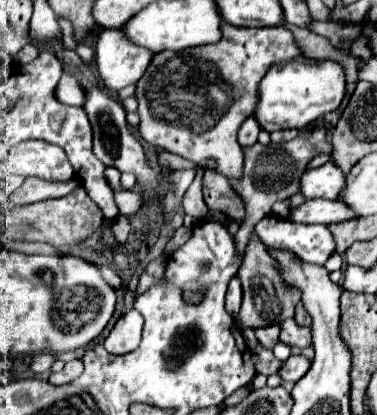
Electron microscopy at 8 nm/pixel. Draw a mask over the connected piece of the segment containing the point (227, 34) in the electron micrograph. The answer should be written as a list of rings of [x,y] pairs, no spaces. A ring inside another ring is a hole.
[[[230,23],[222,25],[222,39],[204,47],[190,47],[188,51],[162,51],[156,53],[146,73],[136,83],[138,115],[140,115],[140,135],[154,147],[162,147],[184,159],[200,165],[208,165],[226,177],[240,177],[242,173],[242,149],[236,141],[236,131],[244,119],[248,119],[258,103],[258,85],[266,71],[282,61],[300,57],[300,45],[296,43],[288,27],[264,27],[246,29]]]

